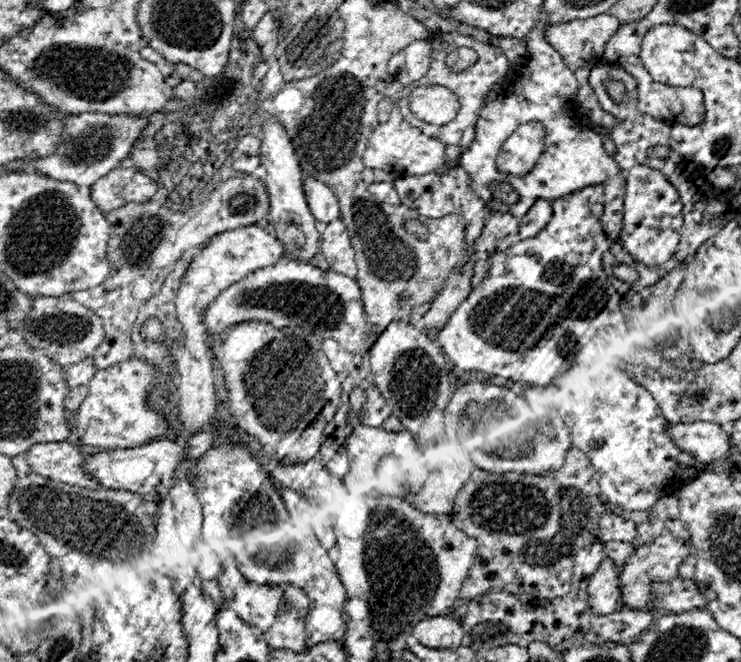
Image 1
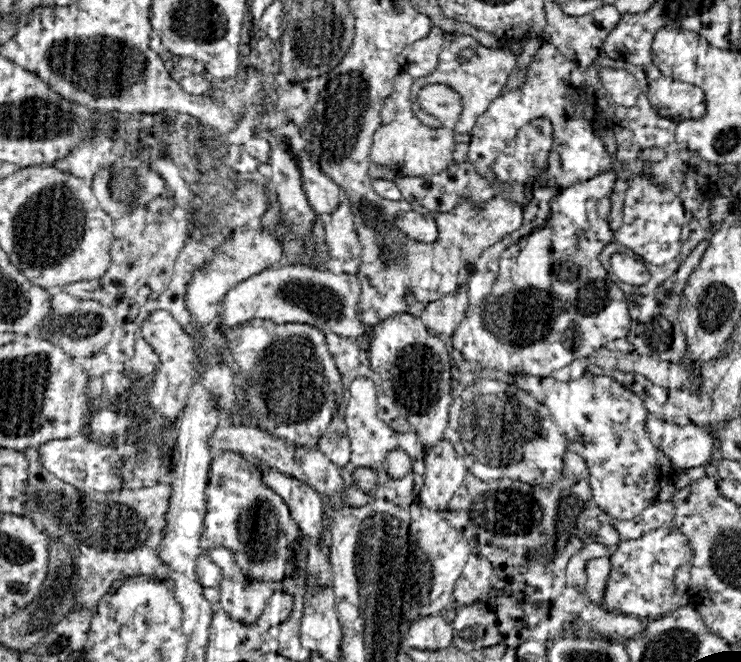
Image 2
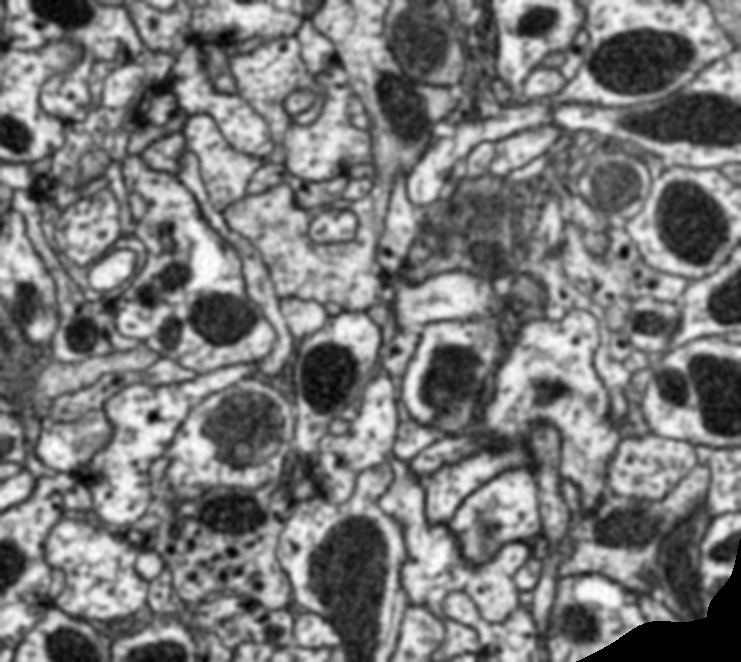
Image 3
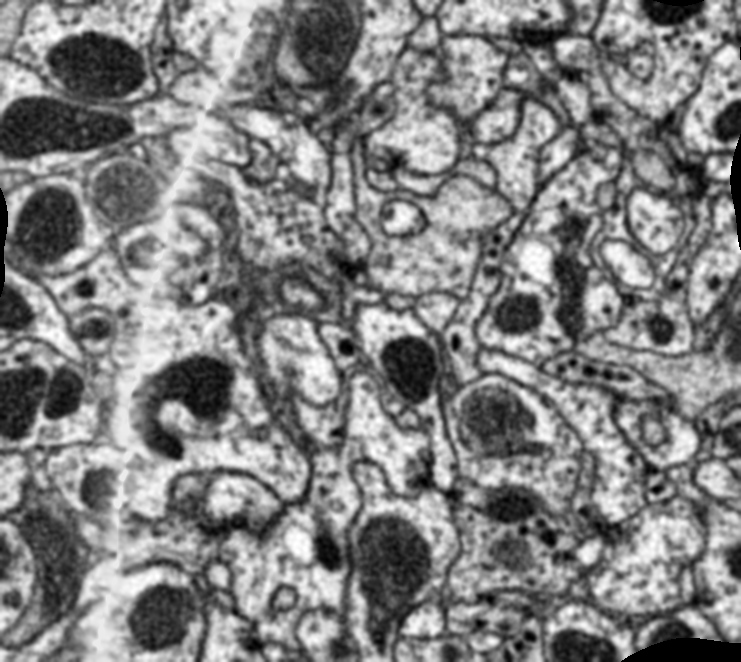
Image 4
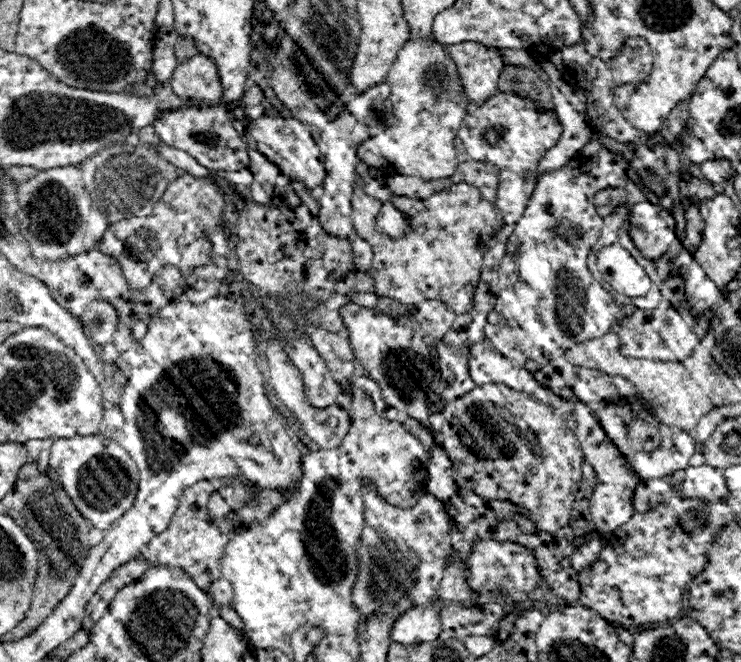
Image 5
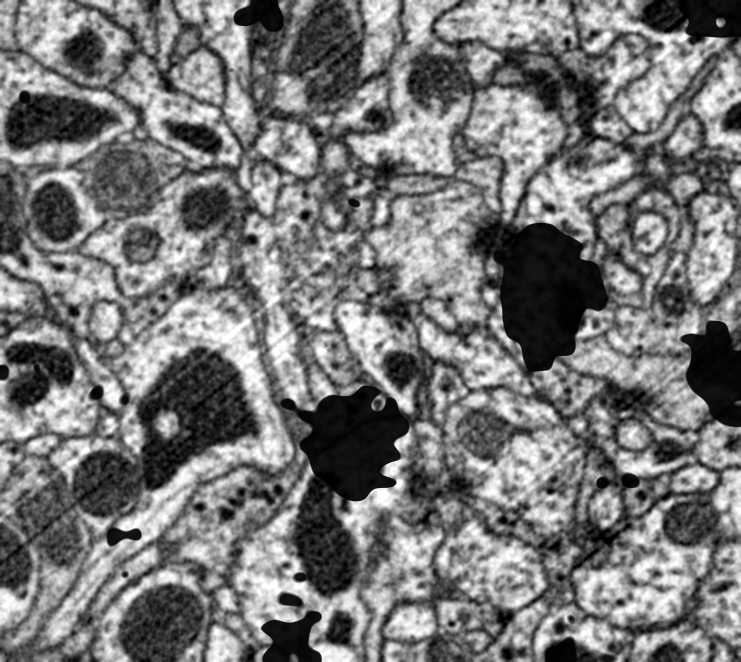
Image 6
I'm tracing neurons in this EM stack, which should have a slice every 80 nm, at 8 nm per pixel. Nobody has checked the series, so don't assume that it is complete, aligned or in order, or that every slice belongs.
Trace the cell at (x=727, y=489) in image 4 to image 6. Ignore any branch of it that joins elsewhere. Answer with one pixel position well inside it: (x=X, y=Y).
(x=691, y=479)

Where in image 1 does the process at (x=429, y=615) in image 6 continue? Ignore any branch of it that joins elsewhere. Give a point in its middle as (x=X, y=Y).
(x=446, y=631)

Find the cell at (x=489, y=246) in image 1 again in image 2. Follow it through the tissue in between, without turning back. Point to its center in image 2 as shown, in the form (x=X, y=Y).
(x=338, y=114)

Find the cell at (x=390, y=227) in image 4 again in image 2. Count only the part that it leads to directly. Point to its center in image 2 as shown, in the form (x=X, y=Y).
(x=416, y=226)

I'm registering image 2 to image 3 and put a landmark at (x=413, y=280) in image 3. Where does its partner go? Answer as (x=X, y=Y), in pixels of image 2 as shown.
(x=327, y=280)

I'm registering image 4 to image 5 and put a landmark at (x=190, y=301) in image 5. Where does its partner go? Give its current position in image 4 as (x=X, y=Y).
(x=191, y=294)

